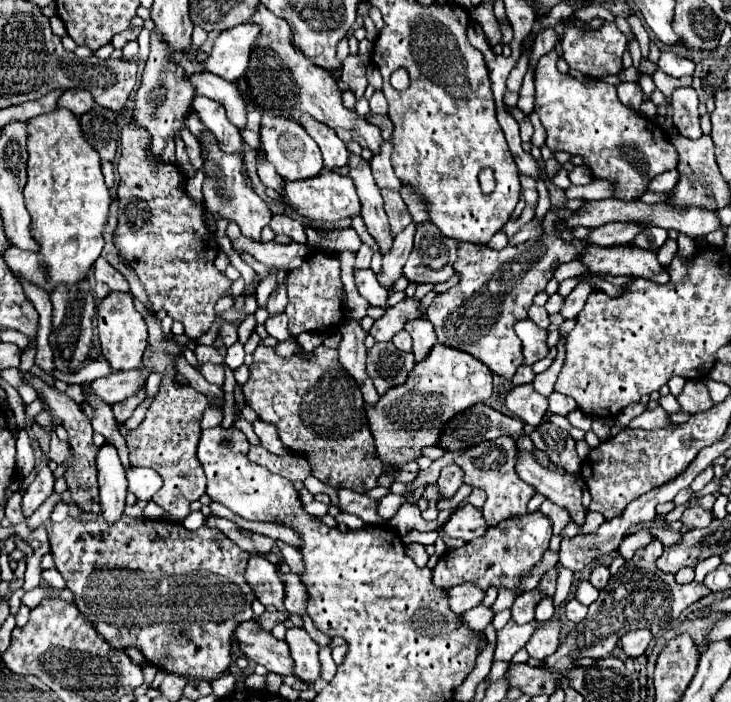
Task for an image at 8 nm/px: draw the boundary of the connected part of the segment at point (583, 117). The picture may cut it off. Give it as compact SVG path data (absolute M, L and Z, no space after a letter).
M548 52L538 60L534 70L536 80L536 102L534 110L546 128L546 146L552 152L566 150L580 154L590 168L594 178L604 178L616 184L614 198L636 200L646 192L650 178L674 170L678 154L668 142L664 130L652 120L646 120L636 110L626 108L616 94L612 84L602 80L580 82L570 74L558 72L558 52Z

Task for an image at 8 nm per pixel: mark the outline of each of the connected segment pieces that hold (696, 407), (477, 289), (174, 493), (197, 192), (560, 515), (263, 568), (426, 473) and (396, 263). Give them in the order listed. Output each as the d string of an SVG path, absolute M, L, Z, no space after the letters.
M688 380L682 394L678 396L678 402L680 402L682 412L690 412L690 414L704 412L712 406L712 400L702 380Z
M604 224L594 228L586 240L574 240L572 244L562 242L558 236L544 236L546 240L530 240L530 244L506 246L498 252L486 244L460 244L454 270L462 274L462 280L454 288L434 298L434 304L430 304L426 310L426 318L432 322L440 344L472 354L494 374L510 380L516 368L524 362L522 344L518 336L514 336L512 326L528 316L532 298L544 290L554 268L562 262L574 260L582 252L584 244L628 244L644 228L646 224Z
M146 318L148 324L148 348L146 348L146 358L144 364L150 364L152 372L162 374L162 384L160 392L154 398L152 406L146 412L146 418L142 424L134 430L128 430L126 442L130 448L130 462L132 466L148 466L154 468L162 480L164 486L158 490L158 494L152 496L152 500L162 506L170 516L176 520L184 520L190 512L190 502L198 500L204 494L206 488L206 476L202 470L202 464L196 458L196 444L200 440L200 420L202 412L208 406L208 400L204 394L196 392L192 386L180 386L174 380L176 368L172 364L172 358L176 354L182 354L182 346L178 346L172 336L168 340L162 338L162 328L156 318Z
M198 170L193 178L186 182L186 192L194 200L194 202L202 202L202 184L204 181L204 174Z
M544 500L544 502L542 502L540 512L550 518L552 526L554 526L554 534L562 534L562 530L564 530L566 524L570 522L570 514L566 512L566 508L562 508L562 506L558 506L558 504L550 502L550 500Z
M250 558L246 564L246 582L252 586L256 598L264 606L276 606L276 610L286 612L292 624L302 626L302 618L284 608L284 585L276 574L274 564L270 564L266 558Z
M500 436L498 440L492 440L492 442L486 442L486 444L476 444L478 448L466 448L466 450L456 450L456 452L446 452L440 460L434 460L431 466L418 472L416 480L408 482L408 484L392 484L390 486L390 492L392 494L404 494L406 490L416 490L420 486L426 484L434 484L438 480L438 472L442 466L446 464L458 464L462 466L462 470L466 472L466 478L464 482L470 484L470 486L476 486L476 488L482 488L486 494L488 494L488 500L482 508L482 514L488 522L488 526L494 526L506 518L512 518L512 516L522 516L526 514L526 504L530 502L530 498L536 494L534 488L530 488L530 484L526 484L514 464L516 464L516 456L518 456L518 450L516 450L516 442L514 438L510 436Z
M412 222L404 232L400 232L396 238L394 238L394 244L390 248L390 252L384 254L382 258L382 272L378 272L378 282L386 288L390 288L400 276L402 276L402 268L412 252L412 238L414 238L414 230L416 230L416 224Z

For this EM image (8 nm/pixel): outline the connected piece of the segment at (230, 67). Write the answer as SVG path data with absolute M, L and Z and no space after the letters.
M246 22L238 28L222 32L214 42L212 52L208 54L204 68L224 80L240 78L248 68L258 36L262 36L262 28L258 28L254 22Z

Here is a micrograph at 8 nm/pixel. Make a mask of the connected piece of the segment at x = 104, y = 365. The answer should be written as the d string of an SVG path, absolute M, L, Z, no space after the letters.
M94 340L92 356L90 357L90 360L88 360L88 364L86 364L82 370L74 372L72 376L66 376L66 374L58 374L58 372L54 372L54 376L56 376L58 380L66 382L66 384L82 384L82 382L86 382L86 380L90 382L90 380L94 380L94 378L108 376L110 372L112 372L112 368L110 368L110 364L106 362L101 354L99 342Z

